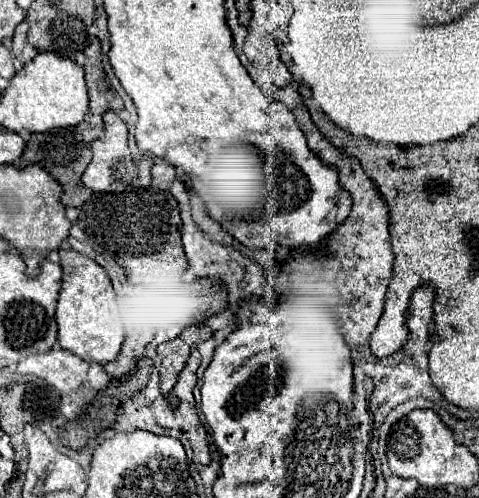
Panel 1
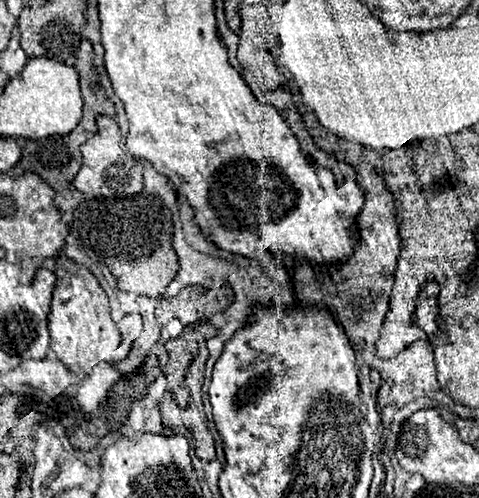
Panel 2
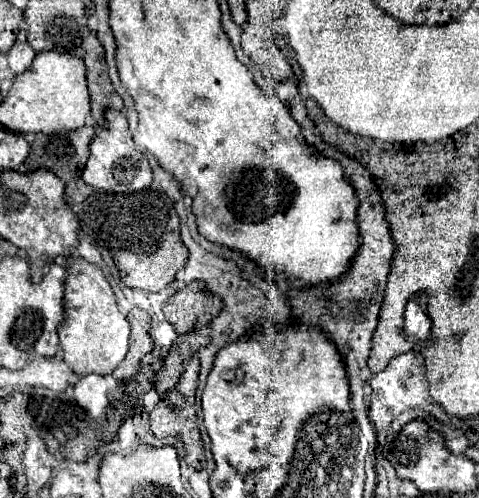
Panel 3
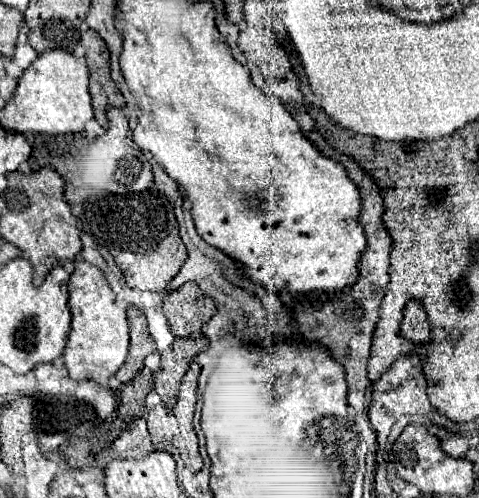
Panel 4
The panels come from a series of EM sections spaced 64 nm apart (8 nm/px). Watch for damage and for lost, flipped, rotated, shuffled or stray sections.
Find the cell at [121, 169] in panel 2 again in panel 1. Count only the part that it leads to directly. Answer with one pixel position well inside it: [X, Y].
[114, 168]

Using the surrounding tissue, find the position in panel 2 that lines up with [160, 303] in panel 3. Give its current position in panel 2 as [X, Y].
[153, 309]

